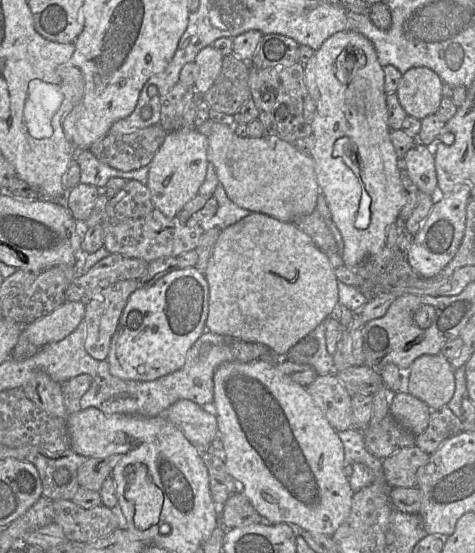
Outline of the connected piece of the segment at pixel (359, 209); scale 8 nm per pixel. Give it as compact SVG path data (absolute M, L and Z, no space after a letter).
M346 30L329 37L315 51L304 70L305 84L315 103L312 122L315 146L311 157L320 193L325 196L332 219L342 235L342 259L345 265L359 266L367 257L379 253L386 246L387 230L397 220L404 205L404 189L400 178L400 167L403 165L390 139L384 68L378 61L372 42L358 32Z

